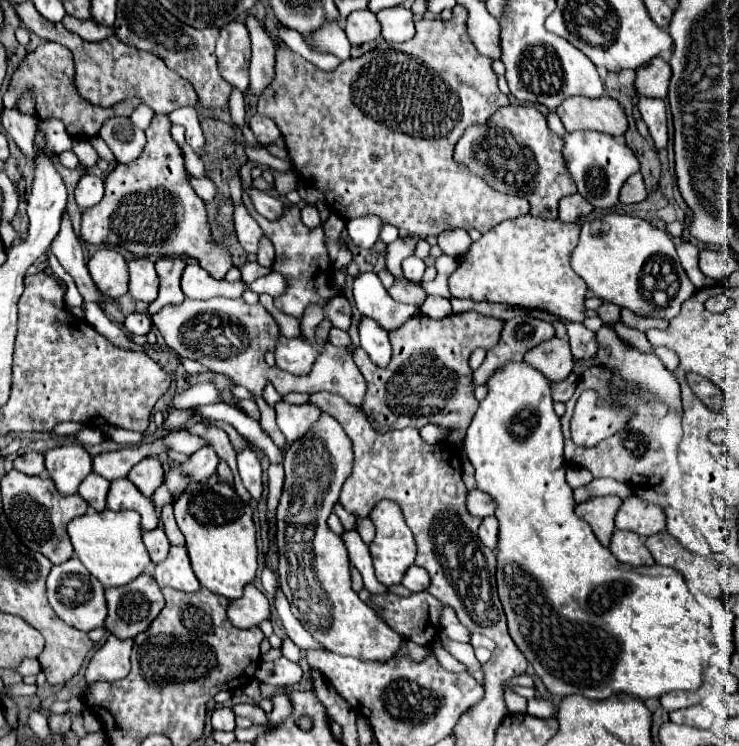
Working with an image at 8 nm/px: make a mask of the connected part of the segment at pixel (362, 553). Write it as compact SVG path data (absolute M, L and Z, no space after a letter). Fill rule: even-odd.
M350 529L350 531L344 531L342 533L342 539L348 547L348 553L350 553L350 563L362 573L364 577L364 587L370 591L370 593L384 593L384 587L376 581L374 577L374 567L372 567L372 557L370 557L370 551L368 547L364 545L364 541L360 539L358 531L356 529Z

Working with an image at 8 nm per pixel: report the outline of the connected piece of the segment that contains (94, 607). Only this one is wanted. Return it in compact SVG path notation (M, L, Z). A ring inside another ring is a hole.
M76 557L68 559L62 565L54 565L50 575L48 575L46 587L48 587L48 601L50 601L52 609L70 627L76 627L78 631L92 631L92 629L104 625L106 613L108 613L106 611L106 599L104 599L104 587L96 579L92 579L92 575L88 575L88 571L84 571L84 565ZM66 575L80 575L82 577L82 595L78 595L78 601L70 601L66 591L64 591L64 577Z

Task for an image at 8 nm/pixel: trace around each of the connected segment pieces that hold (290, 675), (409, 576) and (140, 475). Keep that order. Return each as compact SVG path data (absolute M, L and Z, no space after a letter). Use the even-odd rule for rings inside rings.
M280 657L276 661L262 663L256 671L256 679L274 687L290 687L302 679L302 667L286 657Z
M412 565L408 571L406 571L406 575L404 575L404 579L402 579L402 585L406 587L406 589L410 589L410 591L424 591L424 589L428 589L428 585L430 585L430 575L428 575L428 571L426 569L422 569L422 567L418 567L418 565Z
M154 457L142 459L136 467L132 467L128 479L142 491L142 495L152 497L154 491L162 485L164 481L164 469L162 463Z

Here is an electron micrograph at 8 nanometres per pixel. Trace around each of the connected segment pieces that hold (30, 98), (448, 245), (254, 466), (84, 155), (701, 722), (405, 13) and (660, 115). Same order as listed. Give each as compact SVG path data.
M31 93L22 95L18 100L17 108L23 113L36 115L34 96Z
M448 229L444 231L444 235L438 235L440 249L450 257L458 257L460 251L466 251L470 247L470 243L472 239L464 229Z
M250 445L242 451L236 451L236 459L238 459L238 471L244 487L250 491L254 499L260 499L262 497L262 465L260 465L256 447Z
M74 139L74 147L72 147L72 151L78 155L78 159L80 159L80 163L84 165L84 167L96 167L96 163L98 163L98 153L94 151L94 147L88 143L88 141L78 141L78 139Z
M694 705L694 707L686 707L686 709L678 709L670 713L670 721L680 723L680 725L690 725L690 727L700 727L700 729L708 729L714 721L714 713L710 713L706 707L702 705Z
M390 7L378 11L378 21L382 25L382 37L392 43L404 43L414 37L412 11L404 7Z
M640 97L638 109L640 109L642 119L646 121L650 133L652 133L656 149L664 149L666 143L668 143L668 125L666 125L666 103L664 103L664 99Z

